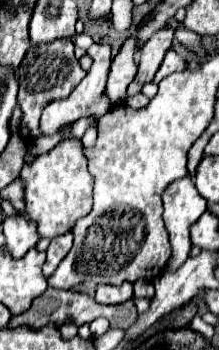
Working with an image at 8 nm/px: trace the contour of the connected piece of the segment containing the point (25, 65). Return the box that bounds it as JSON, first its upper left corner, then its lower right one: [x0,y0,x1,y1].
[17,39,87,141]

